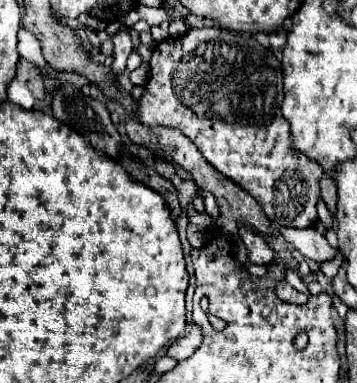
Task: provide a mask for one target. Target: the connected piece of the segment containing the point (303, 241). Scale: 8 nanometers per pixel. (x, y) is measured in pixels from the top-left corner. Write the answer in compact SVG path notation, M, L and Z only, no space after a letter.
M314 227L310 229L282 229L282 235L288 243L292 243L304 257L316 261L316 263L324 263L324 261L332 261L338 253L336 247L330 247L326 237L320 235Z

